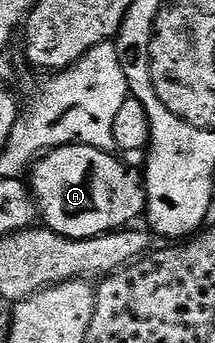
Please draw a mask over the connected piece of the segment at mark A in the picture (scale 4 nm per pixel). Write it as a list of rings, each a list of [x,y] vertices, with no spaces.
[[[67,144],[45,152],[35,161],[31,169],[30,187],[36,197],[39,215],[51,232],[57,232],[68,240],[89,240],[95,236],[105,236],[108,232],[127,229],[136,219],[145,215],[145,190],[141,173],[127,168],[119,155],[103,152],[85,144]]]

